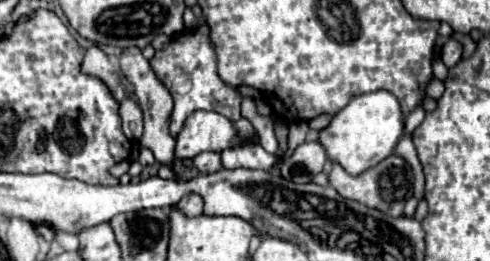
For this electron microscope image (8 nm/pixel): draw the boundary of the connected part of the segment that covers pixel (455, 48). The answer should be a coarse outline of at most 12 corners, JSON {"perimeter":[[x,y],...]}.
{"perimeter":[[454,37],[442,47],[442,61],[454,67],[462,57],[462,43]]}

